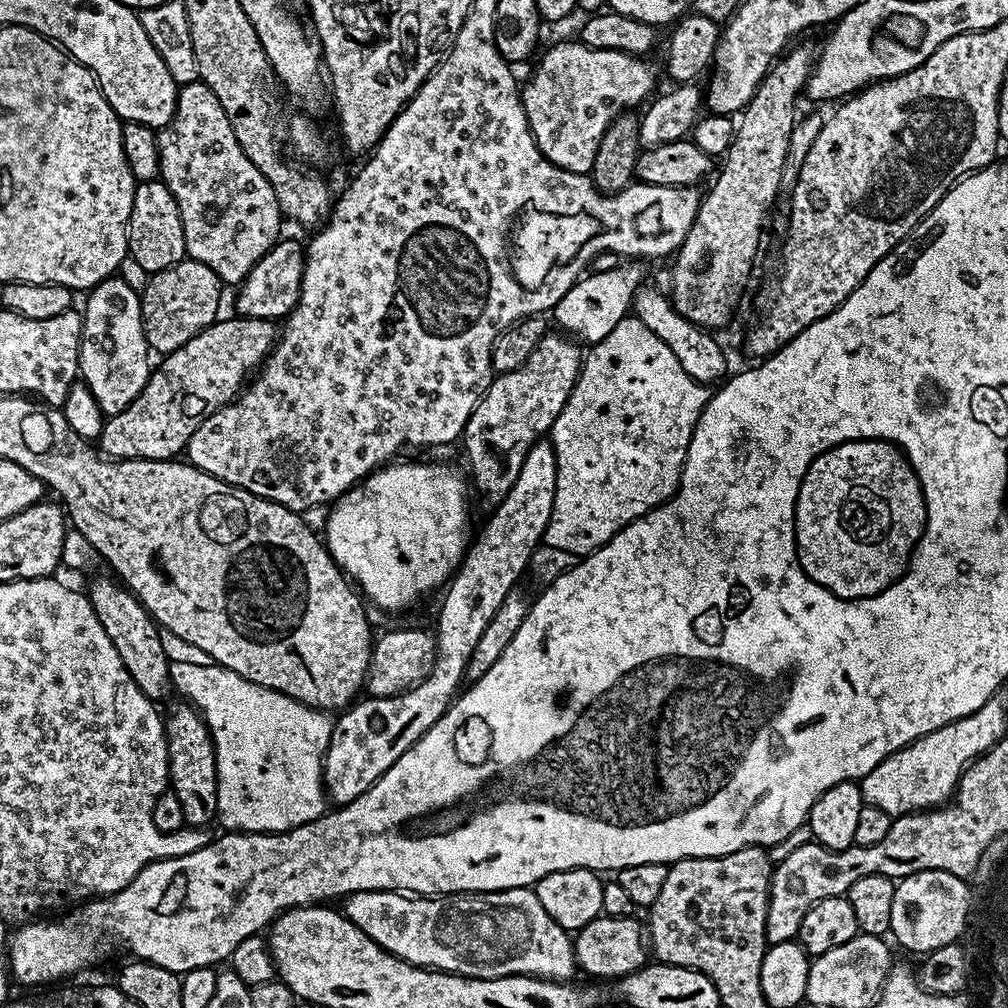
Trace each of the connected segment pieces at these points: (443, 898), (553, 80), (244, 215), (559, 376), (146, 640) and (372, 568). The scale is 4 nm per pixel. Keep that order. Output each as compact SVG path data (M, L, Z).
M531 887L527 888L507 888L501 892L454 892L451 894L437 894L431 896L421 896L419 894L405 894L403 891L397 890L395 892L353 892L351 896L343 901L342 911L347 916L350 922L354 922L354 926L358 926L367 936L374 942L378 942L378 946L382 946L390 954L394 954L400 960L405 960L411 964L417 964L419 968L434 968L437 972L453 972L455 976L469 976L475 980L489 980L490 978L506 978L507 976L539 976L541 980L555 980L557 982L568 982L573 978L572 975L577 975L578 969L576 967L576 956L572 952L573 937L562 926L558 926L558 922L554 922L554 918L550 918L550 914L546 914L546 910L542 906L542 902L538 899L535 891Z
M579 42L554 45L541 58L528 85L523 85L522 88L524 113L534 134L534 142L542 155L551 164L567 172L591 173L599 143L606 134L609 121L615 120L625 110L635 109L635 104L643 105L653 95L652 87L656 84L656 76L648 62L639 56L631 56L629 52L594 50Z
M186 84L177 91L174 118L166 128L157 131L156 137L160 147L159 179L163 180L170 194L174 194L174 202L178 202L187 259L210 266L210 270L214 270L225 285L239 285L282 236L282 213L270 182L266 182L266 178L262 178L262 170L258 170L258 166L254 166L254 162L242 154L238 138L234 138L234 130L230 130L226 110L222 110L218 98L214 98L214 90L205 84Z
M547 334L541 338L541 341L534 346L533 352L526 358L526 362L516 370L493 375L492 385L488 387L478 406L474 406L466 422L462 445L464 444L464 456L468 459L467 475L470 480L472 475L477 490L484 496L503 498L511 490L518 478L518 470L522 470L522 462L526 462L526 454L541 438L551 433L558 414L562 414L562 406L566 406L574 390L574 382L580 373L582 352L575 348L577 345L567 335L556 335L560 336Z
M108 576L98 577L86 588L87 598L92 603L94 614L98 614L98 622L102 622L102 630L106 630L110 642L114 642L114 650L118 650L118 658L122 658L122 666L126 666L130 678L134 678L138 690L145 692L149 700L161 702L174 692L170 678L170 655L160 641L162 629L133 592L128 591L119 579Z
M392 462L387 466L381 466L376 471L365 476L359 484L348 489L338 500L327 509L328 521L324 524L322 539L336 561L337 566L345 576L351 578L358 585L359 591L363 593L369 601L373 600L380 608L389 608L396 612L399 608L408 608L415 600L423 598L427 592L432 592L435 588L443 589L446 582L451 581L455 571L460 567L460 561L466 555L466 540L464 544L464 480L465 477L455 472L448 464L400 464Z

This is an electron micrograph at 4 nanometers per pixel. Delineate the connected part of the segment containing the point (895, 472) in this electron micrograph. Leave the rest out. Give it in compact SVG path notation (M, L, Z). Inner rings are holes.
M848 440L830 451L823 452L810 464L803 476L802 486L799 487L798 498L795 504L795 532L796 532L796 556L803 572L814 582L818 582L824 589L830 590L836 597L843 600L860 600L862 597L870 597L886 589L893 581L900 579L908 567L913 549L928 521L928 504L925 502L920 479L912 469L903 449L893 441L888 440Z

